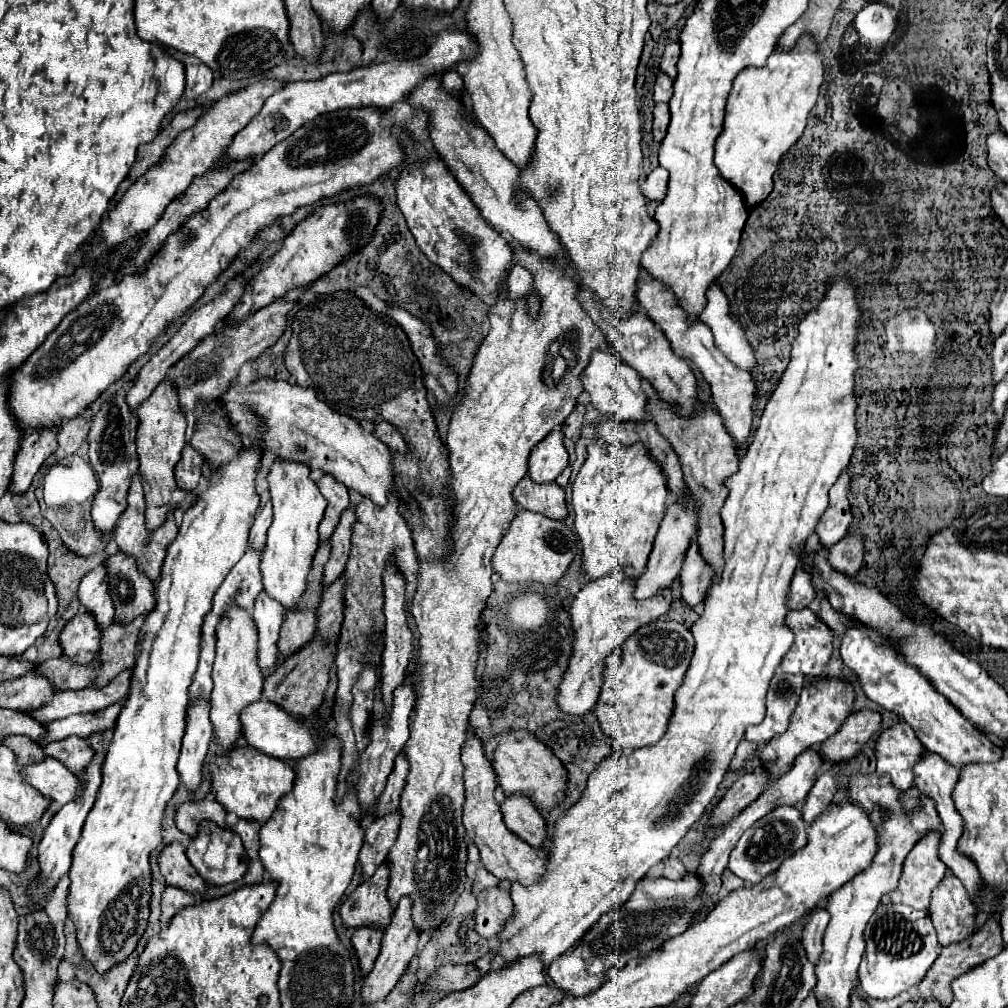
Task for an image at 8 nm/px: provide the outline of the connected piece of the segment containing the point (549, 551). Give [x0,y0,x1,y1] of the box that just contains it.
[493,511,577,585]

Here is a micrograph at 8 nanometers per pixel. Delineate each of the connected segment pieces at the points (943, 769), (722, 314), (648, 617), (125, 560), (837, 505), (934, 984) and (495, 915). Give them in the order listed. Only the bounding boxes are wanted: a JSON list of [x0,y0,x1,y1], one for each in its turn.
[[913,753,981,901],[699,283,755,371],[557,573,673,715],[105,553,155,625],[817,469,853,547],[917,915,1003,1007],[475,887,515,941]]

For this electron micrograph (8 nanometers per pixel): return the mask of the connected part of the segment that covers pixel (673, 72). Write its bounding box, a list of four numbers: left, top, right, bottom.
[661,43,679,79]

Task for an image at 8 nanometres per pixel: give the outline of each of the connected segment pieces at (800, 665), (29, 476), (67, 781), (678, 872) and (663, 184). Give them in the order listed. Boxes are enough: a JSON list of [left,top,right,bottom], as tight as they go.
[[781,609,833,677],[9,427,59,493],[23,757,81,805],[663,855,687,881],[641,167,669,201]]

